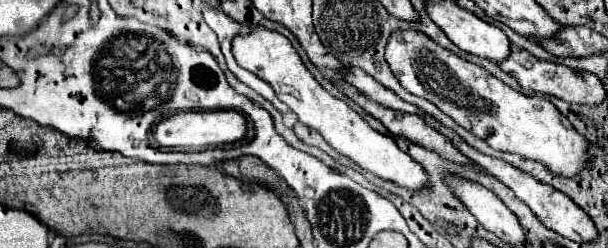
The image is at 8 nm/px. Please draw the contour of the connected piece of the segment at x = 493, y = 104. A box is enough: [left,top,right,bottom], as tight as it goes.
[385,29,589,177]

